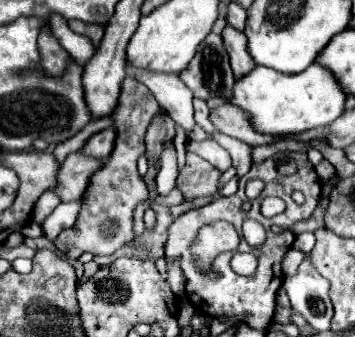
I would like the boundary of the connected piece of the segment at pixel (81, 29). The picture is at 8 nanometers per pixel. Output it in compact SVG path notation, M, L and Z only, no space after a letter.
M68 21L68 27L74 31L74 33L80 33L84 37L88 37L92 41L92 45L98 49L100 41L102 41L102 35L104 35L104 27L100 25L90 25L90 23L82 23L82 21Z

